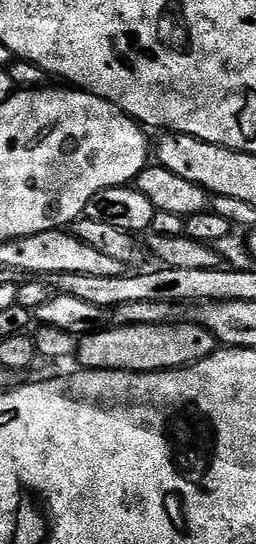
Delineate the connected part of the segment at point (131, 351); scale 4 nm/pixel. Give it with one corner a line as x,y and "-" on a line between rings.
195,322
180,323
104,326
99,331
79,337
75,359
80,360
81,369
94,372
171,372
197,364
217,351
218,342
210,330

